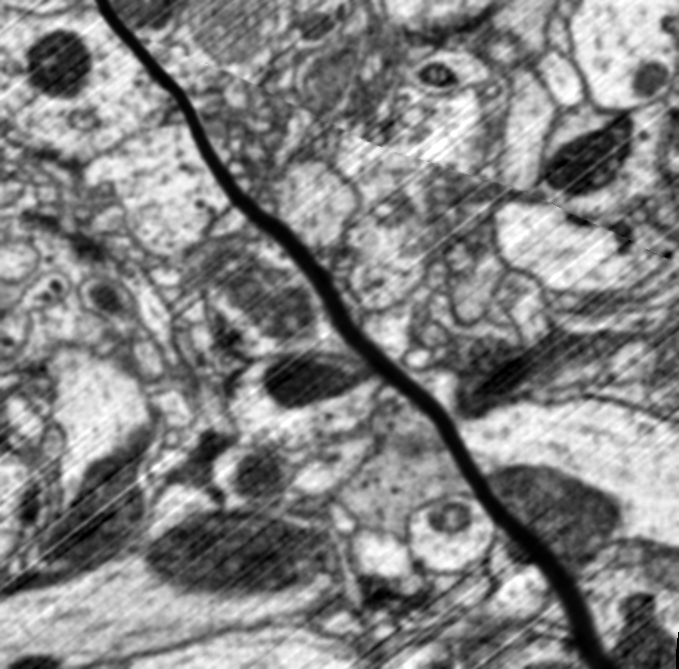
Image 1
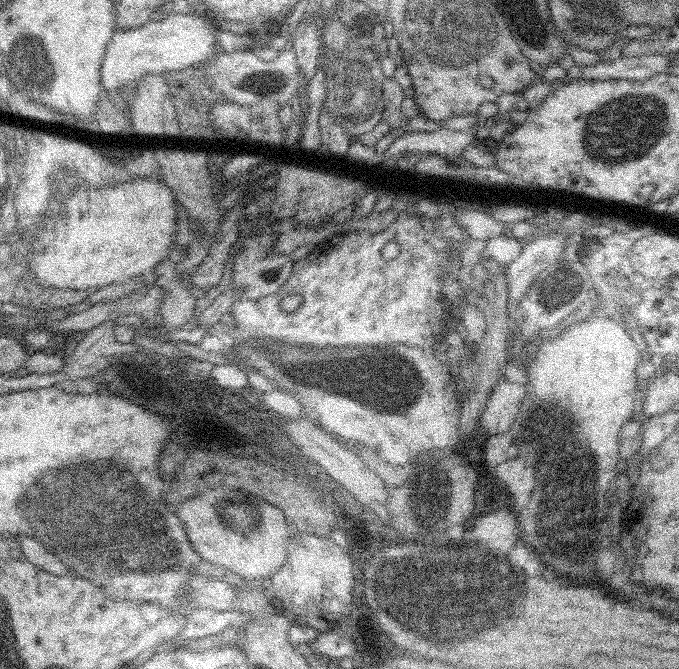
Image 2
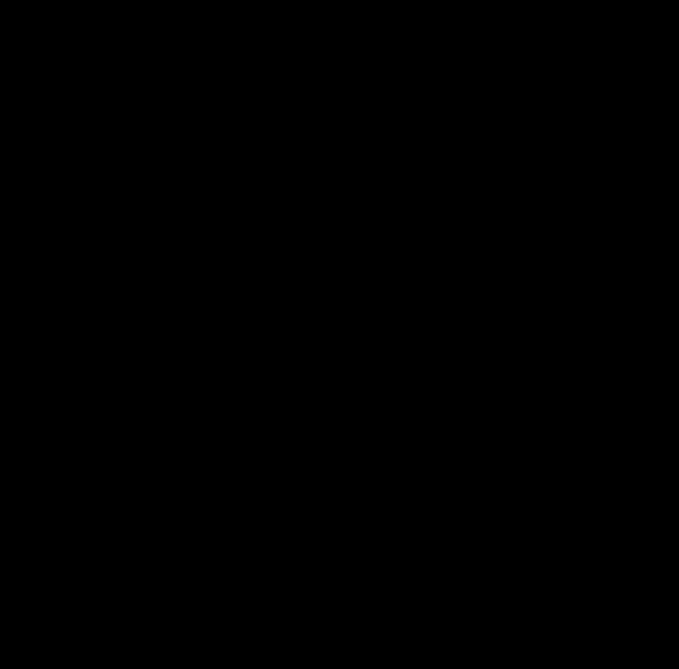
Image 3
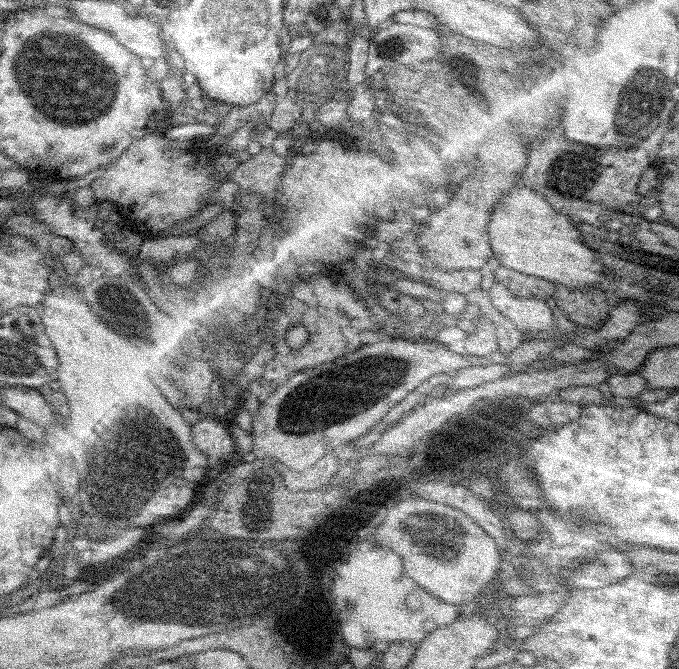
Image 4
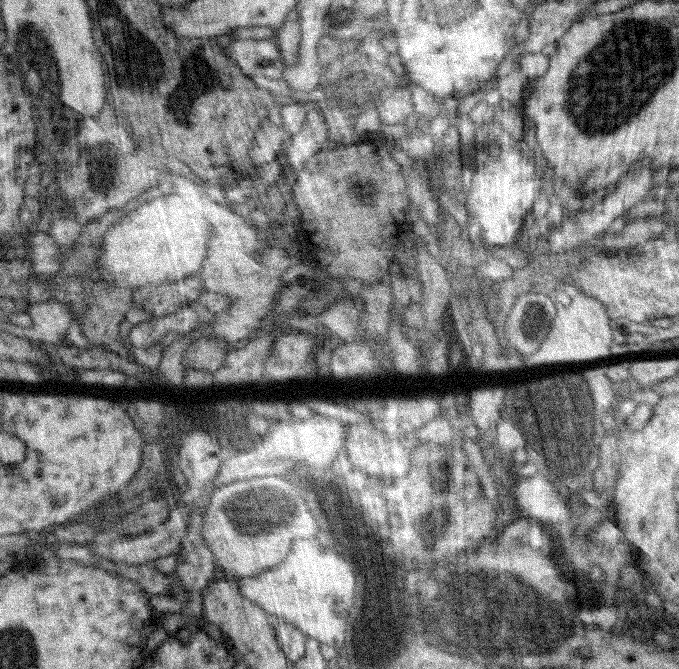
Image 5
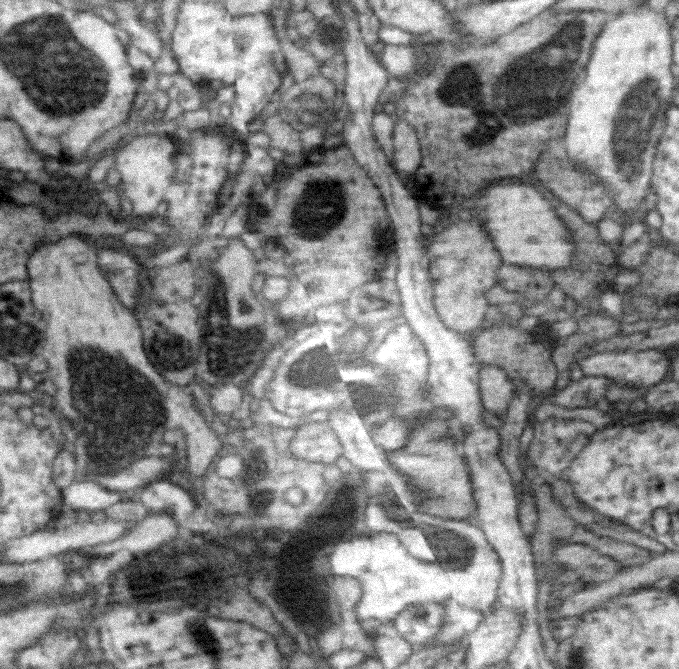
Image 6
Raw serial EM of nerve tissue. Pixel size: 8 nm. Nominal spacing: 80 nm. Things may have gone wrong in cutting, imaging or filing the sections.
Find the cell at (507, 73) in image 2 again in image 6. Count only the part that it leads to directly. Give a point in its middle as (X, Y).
(220, 29)

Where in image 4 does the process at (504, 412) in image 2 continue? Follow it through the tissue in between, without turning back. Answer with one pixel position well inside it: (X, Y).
(210, 436)

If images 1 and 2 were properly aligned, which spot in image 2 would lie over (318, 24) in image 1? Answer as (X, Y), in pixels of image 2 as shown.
(363, 22)

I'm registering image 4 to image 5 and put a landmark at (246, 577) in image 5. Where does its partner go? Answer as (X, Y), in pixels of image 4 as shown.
(455, 601)

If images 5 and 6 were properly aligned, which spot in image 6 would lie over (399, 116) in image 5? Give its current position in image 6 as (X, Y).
(280, 142)

